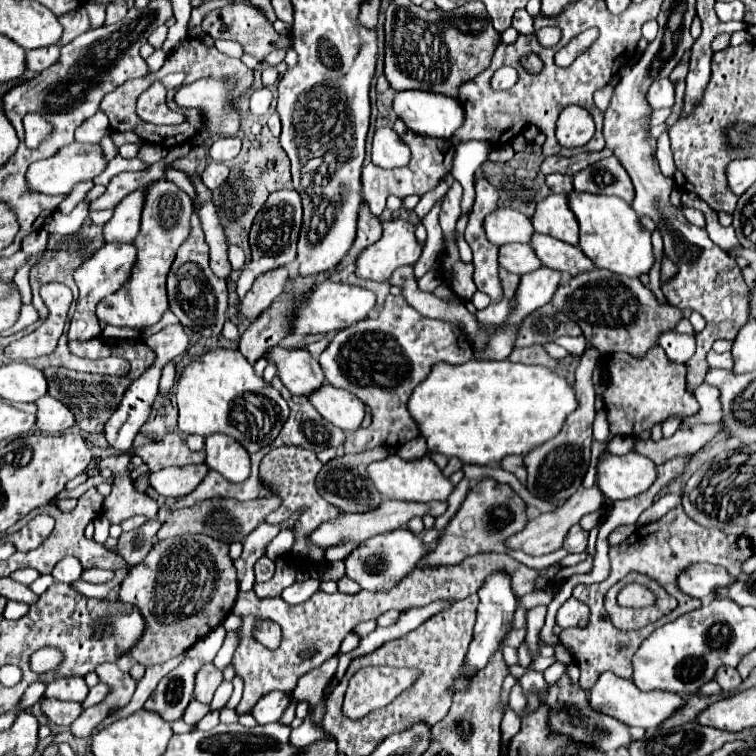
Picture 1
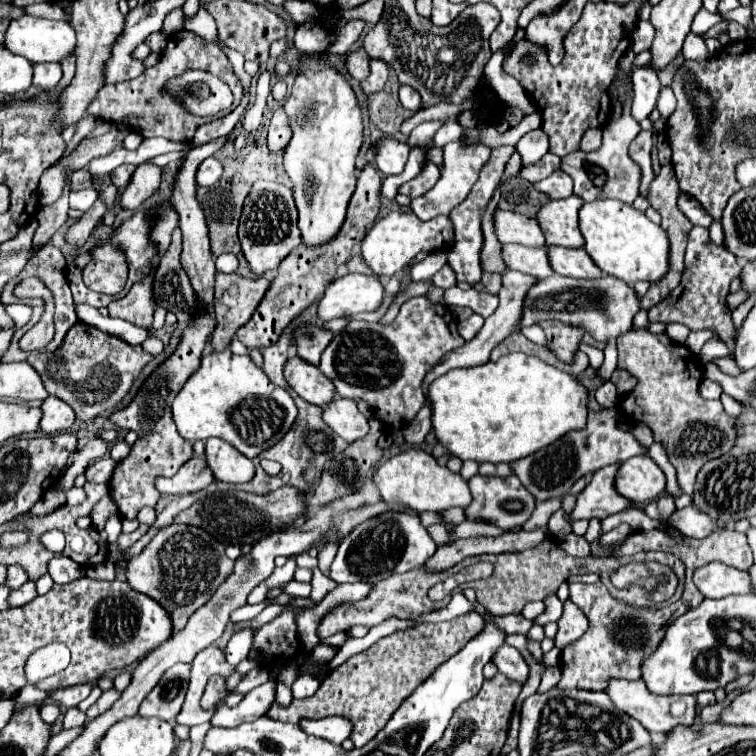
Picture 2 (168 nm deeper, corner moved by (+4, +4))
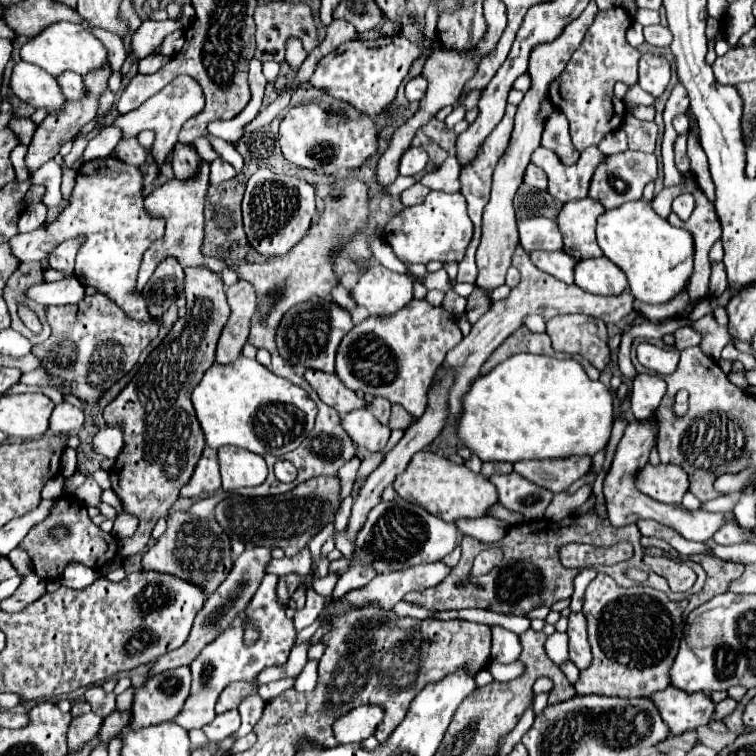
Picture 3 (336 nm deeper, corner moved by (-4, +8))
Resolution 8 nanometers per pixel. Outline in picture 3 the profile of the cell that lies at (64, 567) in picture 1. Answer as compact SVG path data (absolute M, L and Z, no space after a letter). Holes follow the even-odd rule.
M70 562L66 568L64 568L64 574L60 578L60 582L68 588L74 588L74 590L80 590L80 588L86 588L90 586L94 580L98 578L98 572L84 566L84 564L78 564L78 562Z

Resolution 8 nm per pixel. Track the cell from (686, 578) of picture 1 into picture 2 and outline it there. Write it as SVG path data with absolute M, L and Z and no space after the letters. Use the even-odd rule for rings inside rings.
M708 564L694 572L694 584L706 598L724 598L730 594L750 594L752 580L748 572L726 568L724 564Z

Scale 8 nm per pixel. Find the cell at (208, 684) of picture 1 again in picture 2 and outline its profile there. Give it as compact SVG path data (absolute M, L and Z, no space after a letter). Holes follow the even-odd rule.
M212 676L212 678L210 678L210 684L206 686L206 692L204 692L204 696L202 696L202 708L204 708L204 710L214 708L222 698L226 698L226 694L228 694L226 682L224 682L220 676Z

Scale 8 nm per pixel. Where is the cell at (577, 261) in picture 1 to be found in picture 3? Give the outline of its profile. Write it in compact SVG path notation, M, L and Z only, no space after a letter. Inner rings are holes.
M604 256L578 260L574 264L574 282L584 290L602 296L620 294L628 288L624 272Z

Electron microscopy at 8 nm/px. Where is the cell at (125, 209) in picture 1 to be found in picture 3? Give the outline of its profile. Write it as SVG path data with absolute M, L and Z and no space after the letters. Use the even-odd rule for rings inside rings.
M178 76L174 82L170 82L164 90L160 90L156 96L148 98L142 106L138 106L136 110L122 114L114 120L114 126L121 128L123 137L134 137L142 130L152 130L156 134L156 140L152 144L150 154L155 160L158 168L164 164L168 154L172 152L174 144L178 142L178 132L182 128L182 124L192 118L194 114L198 114L204 108L204 94L202 88L198 86L196 80L192 80L190 76Z

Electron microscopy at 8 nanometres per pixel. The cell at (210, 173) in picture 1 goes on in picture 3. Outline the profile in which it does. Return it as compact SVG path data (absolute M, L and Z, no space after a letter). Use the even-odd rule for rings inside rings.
M216 158L214 162L210 162L210 184L220 184L220 182L226 182L234 176L236 176L236 170L226 160Z

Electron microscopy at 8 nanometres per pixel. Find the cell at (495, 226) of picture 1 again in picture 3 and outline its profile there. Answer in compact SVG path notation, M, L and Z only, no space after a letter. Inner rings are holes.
M534 216L518 222L520 244L526 252L532 250L562 250L562 234L556 220Z

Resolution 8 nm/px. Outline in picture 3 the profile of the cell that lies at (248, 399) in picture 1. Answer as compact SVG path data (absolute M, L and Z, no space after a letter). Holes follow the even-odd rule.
M246 356L230 364L214 362L192 390L192 404L210 448L230 444L260 456L284 456L298 448L314 428L316 418L316 404L300 386L286 382L258 360Z

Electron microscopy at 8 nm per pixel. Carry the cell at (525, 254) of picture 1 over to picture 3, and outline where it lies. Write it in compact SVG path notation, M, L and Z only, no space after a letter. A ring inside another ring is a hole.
M534 250L534 252L530 252L530 260L534 266L538 266L538 270L542 270L550 276L556 276L558 280L562 280L566 284L574 282L572 266L576 260L572 256L568 256L564 250L558 250L558 252Z

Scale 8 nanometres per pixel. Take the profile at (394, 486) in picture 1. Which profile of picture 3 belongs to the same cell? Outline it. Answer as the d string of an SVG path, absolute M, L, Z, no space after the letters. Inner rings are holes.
M430 450L414 454L408 468L398 474L392 486L400 498L426 508L430 514L446 522L454 522L458 518L484 516L486 510L498 500L498 492L488 478L484 478L482 474L474 474L466 466L456 466L448 458Z

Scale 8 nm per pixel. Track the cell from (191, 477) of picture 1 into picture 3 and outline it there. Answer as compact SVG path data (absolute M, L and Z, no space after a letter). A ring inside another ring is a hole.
M200 458L192 478L188 484L182 486L180 496L198 498L202 494L214 494L220 488L220 476L218 476L218 460L216 458Z

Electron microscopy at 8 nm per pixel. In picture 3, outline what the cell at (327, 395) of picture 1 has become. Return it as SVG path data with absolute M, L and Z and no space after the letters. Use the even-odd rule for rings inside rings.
M368 408L348 412L342 418L342 428L358 446L366 448L368 452L382 450L390 438L390 428L380 424Z

